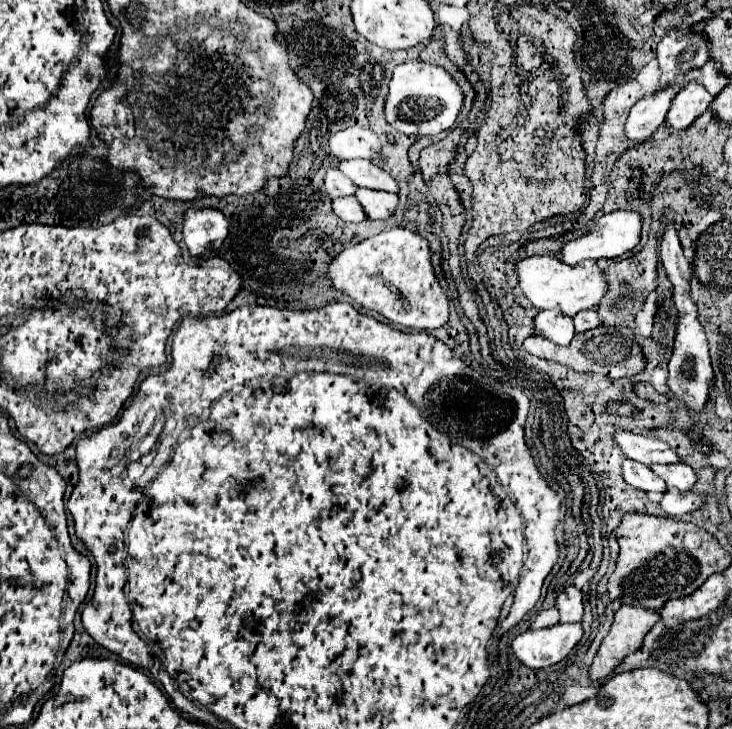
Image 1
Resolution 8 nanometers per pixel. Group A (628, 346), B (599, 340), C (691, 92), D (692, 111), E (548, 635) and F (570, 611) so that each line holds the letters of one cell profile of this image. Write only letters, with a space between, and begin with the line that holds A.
A B
C D
E
F

